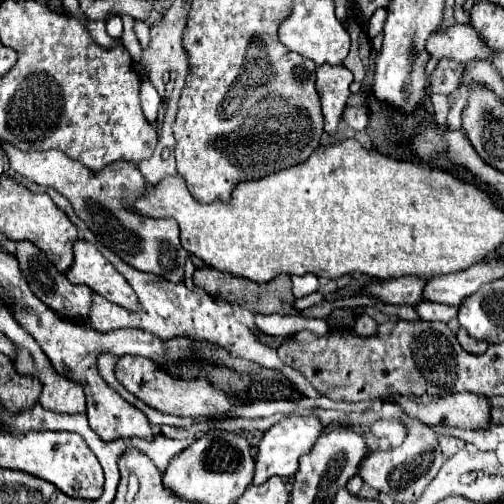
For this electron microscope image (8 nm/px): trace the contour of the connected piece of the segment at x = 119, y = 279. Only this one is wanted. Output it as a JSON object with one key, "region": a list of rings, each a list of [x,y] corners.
{"region":[[[76,241],[74,265],[68,269],[66,277],[70,283],[88,285],[94,293],[128,311],[140,309],[138,297],[128,281],[112,267],[110,261],[104,261],[104,255],[88,241]]]}

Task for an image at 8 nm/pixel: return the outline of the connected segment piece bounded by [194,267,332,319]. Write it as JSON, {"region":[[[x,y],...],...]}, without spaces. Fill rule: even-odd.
{"region":[[[204,267],[204,269],[196,269],[194,273],[194,283],[198,287],[202,287],[208,295],[212,295],[216,301],[228,301],[228,303],[240,303],[240,305],[248,305],[248,311],[252,313],[264,313],[264,315],[270,315],[270,313],[278,313],[278,315],[304,315],[304,317],[320,317],[320,319],[326,319],[332,309],[330,307],[322,307],[322,313],[316,311],[316,307],[312,307],[310,311],[304,311],[304,313],[298,313],[294,309],[294,295],[292,295],[292,281],[290,281],[290,275],[278,275],[276,279],[268,281],[268,283],[254,283],[254,281],[248,281],[248,279],[240,279],[236,275],[230,275],[230,273],[222,273],[222,271],[216,271],[212,267]]]}

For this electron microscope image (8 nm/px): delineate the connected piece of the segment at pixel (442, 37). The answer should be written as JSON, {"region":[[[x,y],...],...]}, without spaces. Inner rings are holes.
{"region":[[[452,25],[446,31],[434,33],[428,39],[426,51],[434,59],[454,59],[464,65],[494,59],[494,49],[470,25]]]}

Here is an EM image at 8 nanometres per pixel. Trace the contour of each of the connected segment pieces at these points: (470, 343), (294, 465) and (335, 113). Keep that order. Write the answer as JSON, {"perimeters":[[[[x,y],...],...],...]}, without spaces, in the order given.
{"perimeters":[[[[460,329],[456,337],[458,337],[458,343],[462,345],[462,349],[468,351],[468,353],[472,353],[472,355],[482,355],[488,349],[486,341],[476,341],[476,339],[468,337],[468,333],[464,329]]],[[[286,417],[282,421],[278,421],[276,425],[272,425],[260,439],[258,443],[258,453],[256,453],[256,473],[252,479],[252,485],[262,485],[264,481],[268,481],[272,475],[290,479],[296,471],[298,471],[298,459],[300,455],[308,453],[312,449],[312,445],[316,443],[316,439],[320,437],[320,433],[324,431],[324,425],[318,417]]],[[[322,65],[316,71],[316,87],[322,99],[322,113],[324,113],[324,131],[334,135],[338,131],[338,123],[342,119],[342,111],[346,107],[346,99],[350,95],[352,73],[344,65]]]]}

